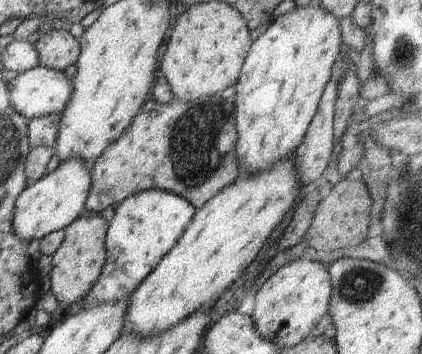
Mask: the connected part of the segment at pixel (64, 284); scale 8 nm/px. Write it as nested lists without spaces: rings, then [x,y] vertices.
[[[84,211],[72,224],[69,224],[64,232],[64,240],[52,255],[52,269],[50,270],[50,292],[54,298],[62,304],[68,304],[73,309],[88,294],[92,284],[96,284],[98,276],[104,266],[106,258],[105,236],[109,224],[100,213]]]

